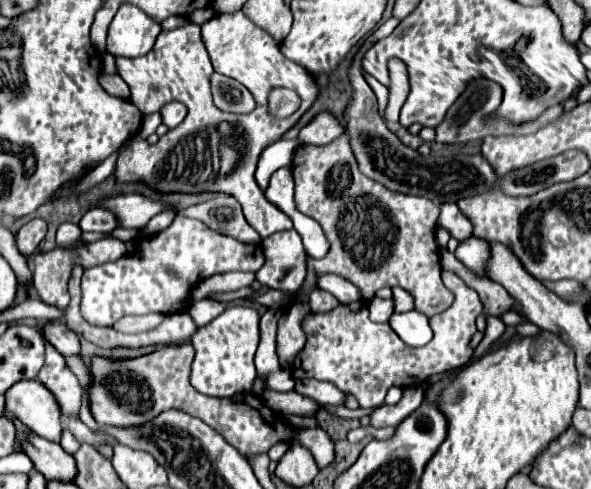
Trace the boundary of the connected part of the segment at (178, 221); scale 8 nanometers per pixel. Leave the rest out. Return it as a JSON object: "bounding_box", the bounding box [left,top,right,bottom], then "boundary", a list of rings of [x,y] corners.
{"bounding_box":[82,214,264,327],"boundary":[[[175,214],[168,229],[138,243],[136,255],[124,255],[114,263],[90,267],[82,275],[82,315],[92,325],[112,327],[126,315],[176,313],[188,305],[190,287],[216,273],[252,271],[264,265],[262,245],[246,245],[220,235],[196,219]]]}

